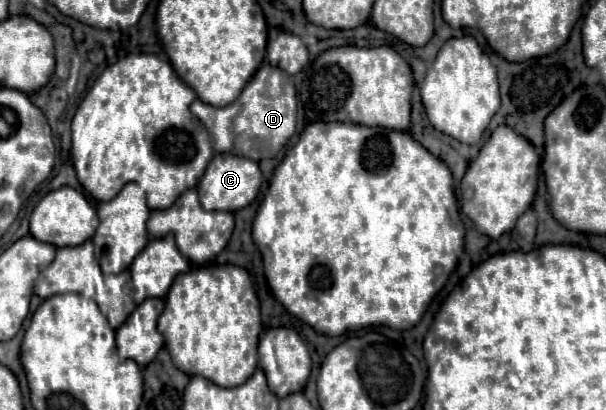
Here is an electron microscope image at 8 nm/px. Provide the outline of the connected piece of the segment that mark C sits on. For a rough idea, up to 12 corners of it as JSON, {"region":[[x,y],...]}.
{"region":[[216,153],[196,189],[206,211],[256,199],[256,161]]}

